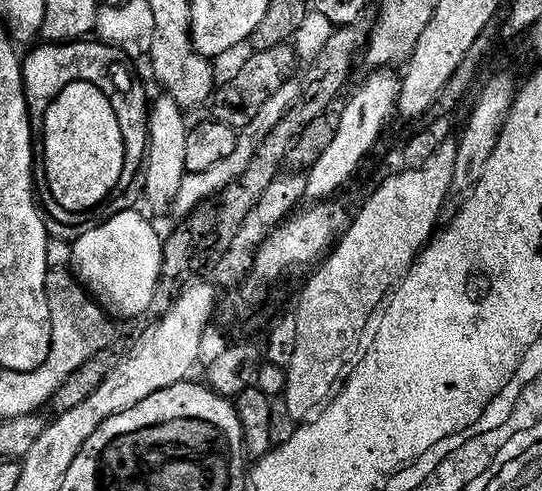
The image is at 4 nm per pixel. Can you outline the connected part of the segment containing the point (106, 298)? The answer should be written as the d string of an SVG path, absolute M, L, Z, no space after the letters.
M116 213L74 241L71 268L109 317L137 319L145 315L160 286L163 257L162 237L142 214Z

